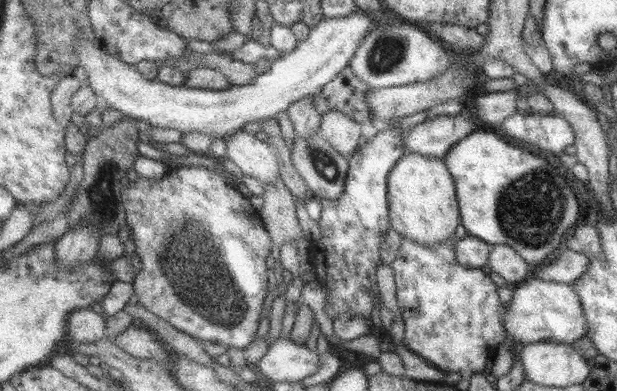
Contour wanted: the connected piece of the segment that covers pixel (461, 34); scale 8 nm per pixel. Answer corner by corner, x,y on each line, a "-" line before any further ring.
424,22
420,24
430,36
440,41
446,41
454,49
477,50
484,43
484,36
478,34
475,28
444,22

